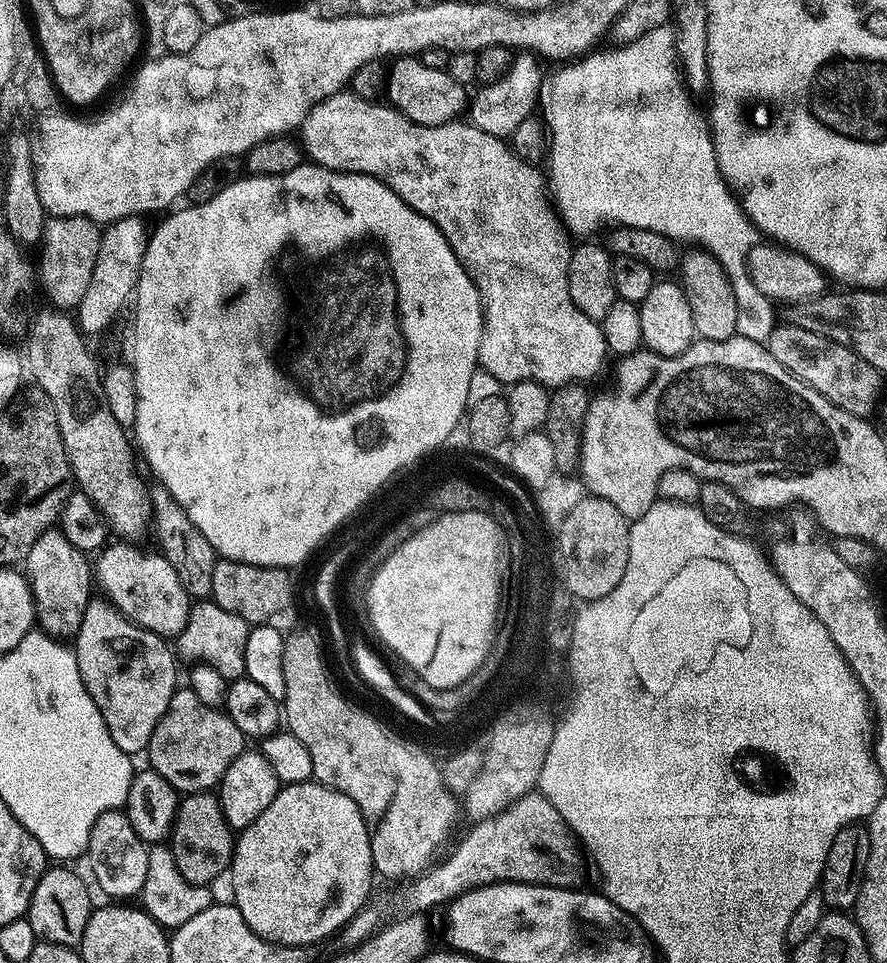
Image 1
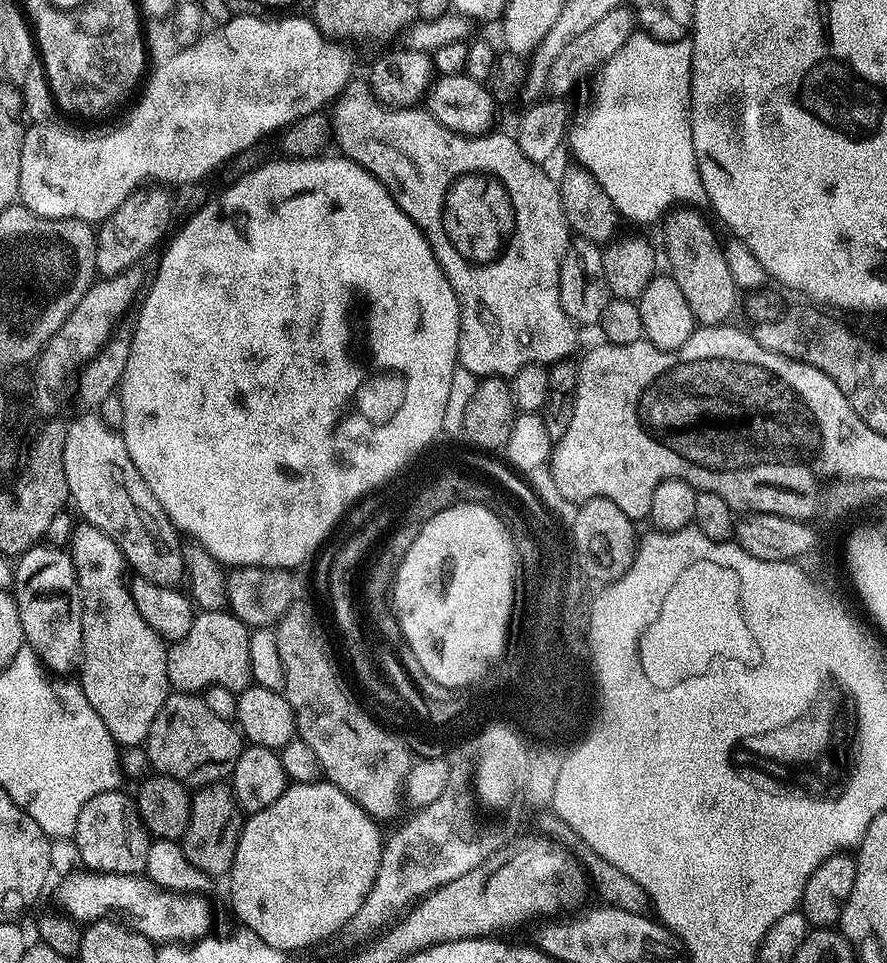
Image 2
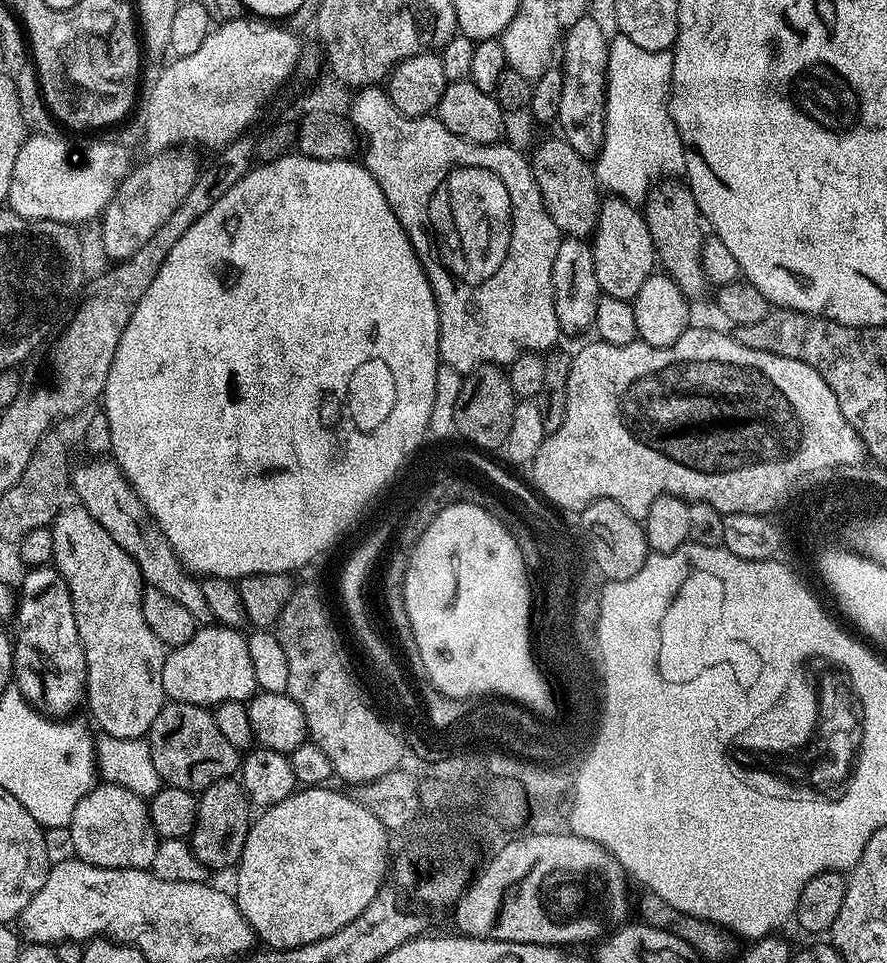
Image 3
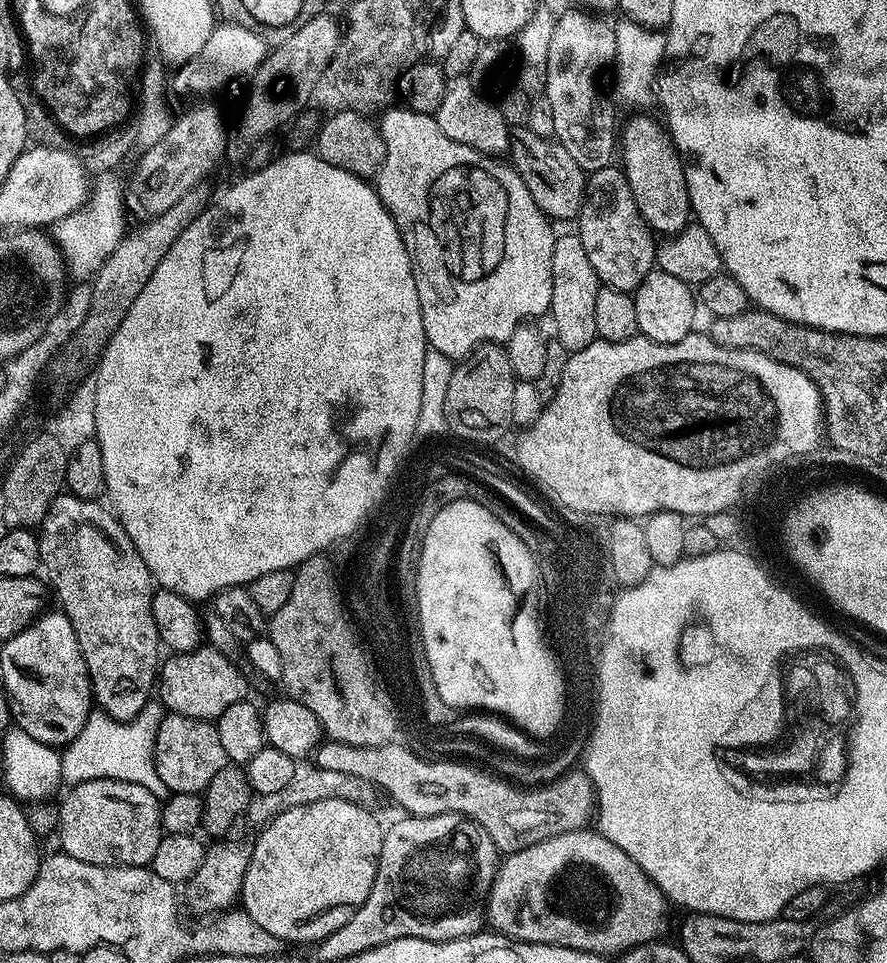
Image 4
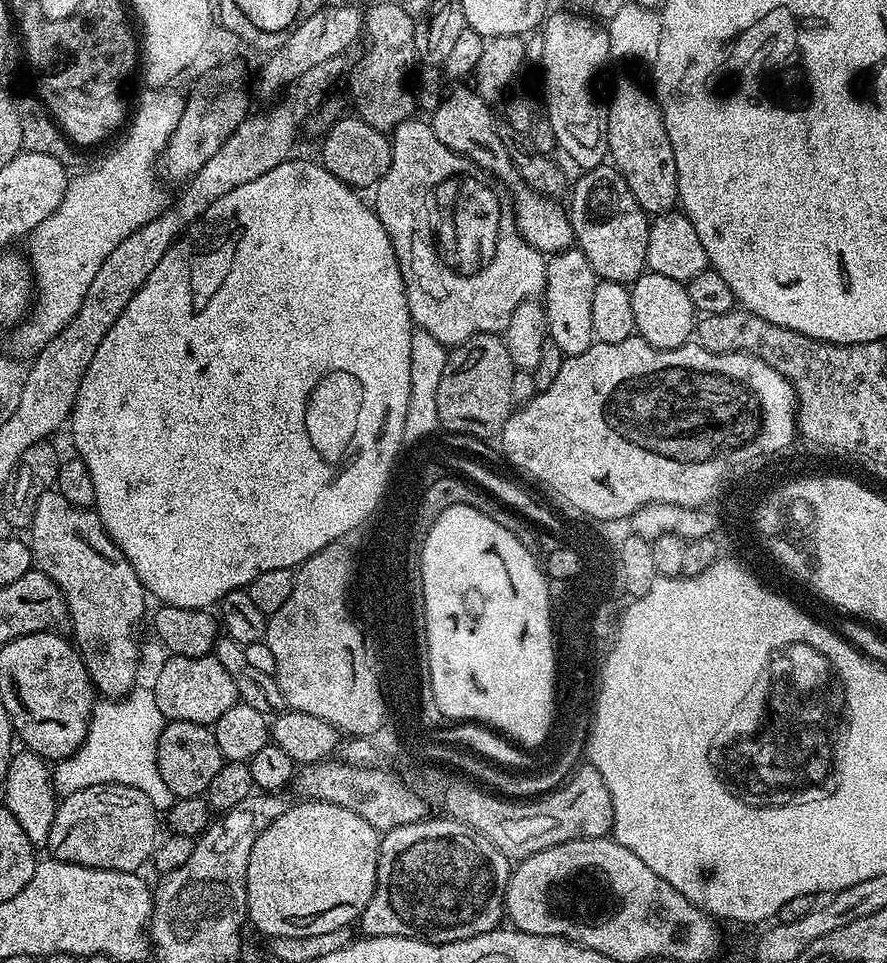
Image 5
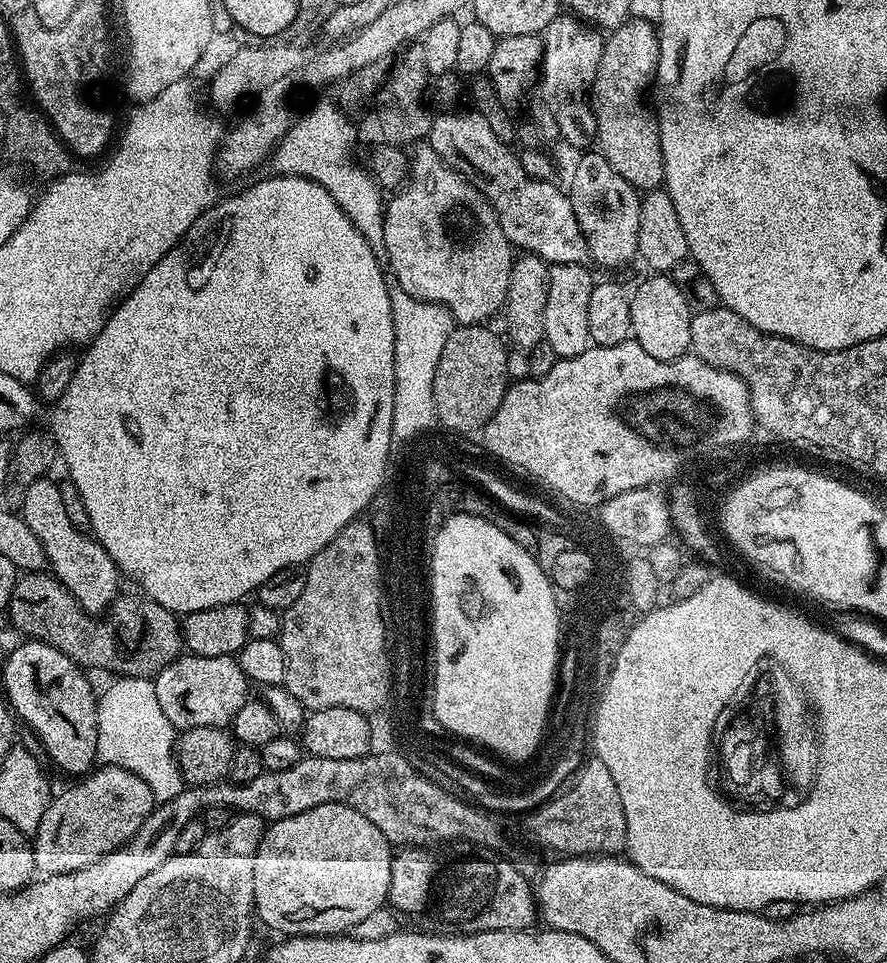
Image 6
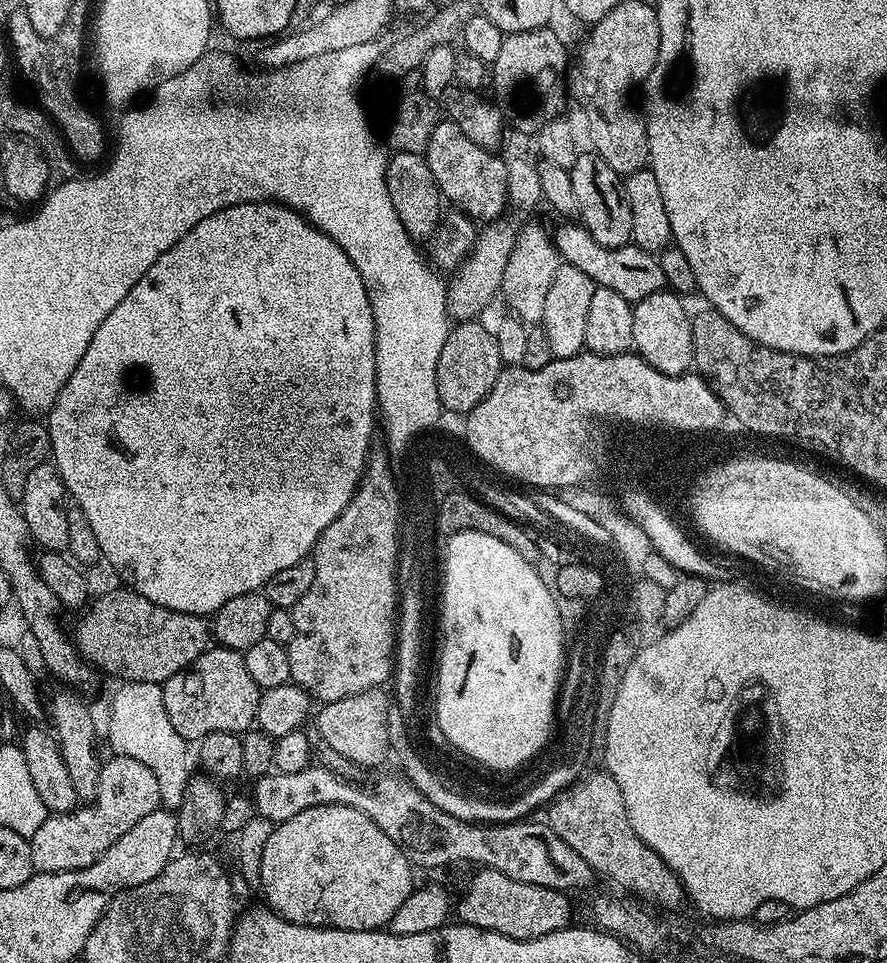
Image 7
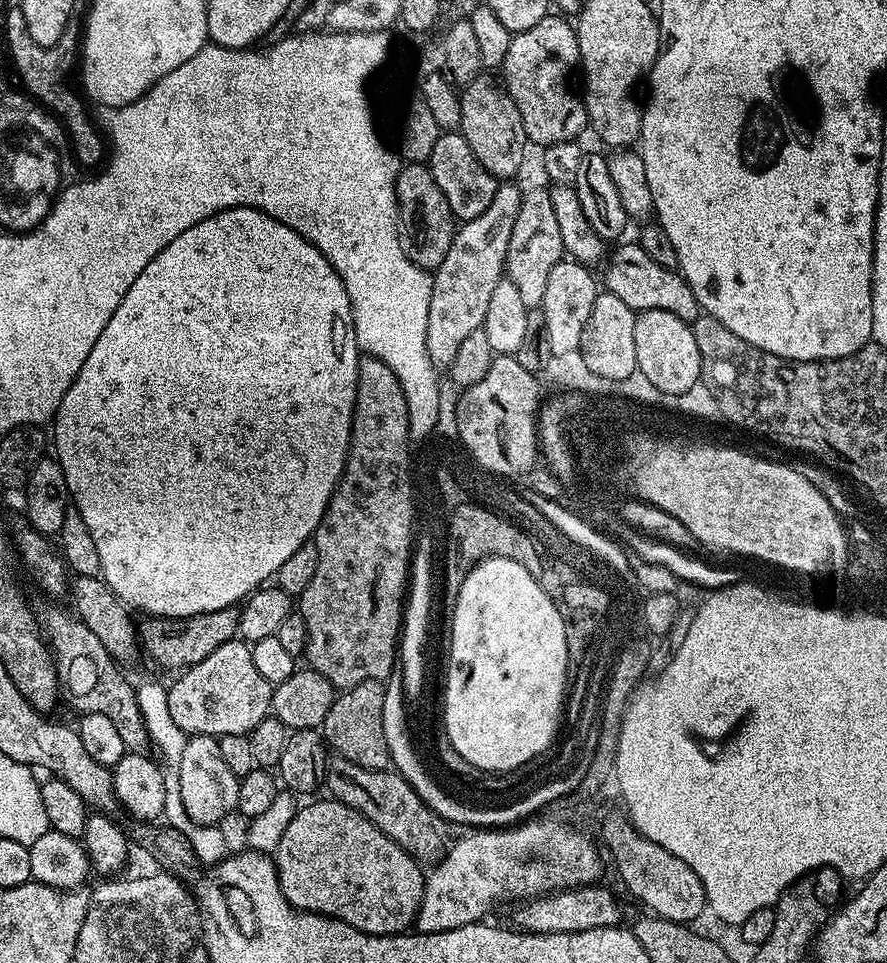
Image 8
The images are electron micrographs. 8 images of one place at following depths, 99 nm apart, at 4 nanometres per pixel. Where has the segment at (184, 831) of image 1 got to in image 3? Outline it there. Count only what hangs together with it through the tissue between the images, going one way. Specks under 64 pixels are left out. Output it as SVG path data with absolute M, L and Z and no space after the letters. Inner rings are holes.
M227 776L199 793L196 801L196 825L192 827L190 843L192 853L210 870L228 868L239 864L242 846L250 827L250 805L239 779Z

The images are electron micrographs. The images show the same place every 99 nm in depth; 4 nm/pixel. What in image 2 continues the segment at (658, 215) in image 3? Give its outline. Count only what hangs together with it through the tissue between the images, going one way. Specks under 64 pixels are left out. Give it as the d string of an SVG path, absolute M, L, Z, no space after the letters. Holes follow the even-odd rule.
M678 210L663 221L664 252L668 255L667 271L674 282L678 282L697 325L720 326L731 321L728 319L736 308L738 289L734 274L730 274L730 266L726 266L722 240L716 237L715 230L696 212L699 211Z

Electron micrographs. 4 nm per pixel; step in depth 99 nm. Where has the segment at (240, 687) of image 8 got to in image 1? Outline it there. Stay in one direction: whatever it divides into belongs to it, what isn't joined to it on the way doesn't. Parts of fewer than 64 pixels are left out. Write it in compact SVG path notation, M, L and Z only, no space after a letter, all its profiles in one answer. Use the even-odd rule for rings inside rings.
M204 598L189 607L188 621L182 634L175 637L174 648L181 661L192 660L193 665L214 666L214 670L218 670L224 680L239 680L244 676L246 666L249 627L246 621L238 618L238 614L230 614L230 610L222 610L222 606L218 606L210 598Z

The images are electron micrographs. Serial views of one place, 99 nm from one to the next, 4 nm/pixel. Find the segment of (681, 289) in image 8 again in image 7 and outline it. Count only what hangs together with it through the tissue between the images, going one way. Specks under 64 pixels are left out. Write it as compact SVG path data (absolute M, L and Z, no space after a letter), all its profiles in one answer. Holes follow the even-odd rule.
M564 222L560 229L555 229L554 239L556 248L560 252L561 261L586 274L598 288L615 290L622 294L622 298L633 302L642 298L650 298L650 294L665 291L666 285L662 266L659 259L653 253L637 248L629 242L620 248L603 248L594 242L594 238L587 232L583 224L579 222Z

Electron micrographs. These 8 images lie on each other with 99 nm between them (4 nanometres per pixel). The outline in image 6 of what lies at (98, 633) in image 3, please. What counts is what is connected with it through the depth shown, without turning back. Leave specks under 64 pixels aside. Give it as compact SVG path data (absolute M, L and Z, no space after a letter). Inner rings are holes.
M52 478L35 480L24 492L22 515L26 526L34 530L34 538L42 542L42 550L46 550L47 567L51 575L64 584L70 594L74 594L84 611L93 614L107 613L121 591L122 573L95 538L72 524L62 504L59 483L52 481Z

